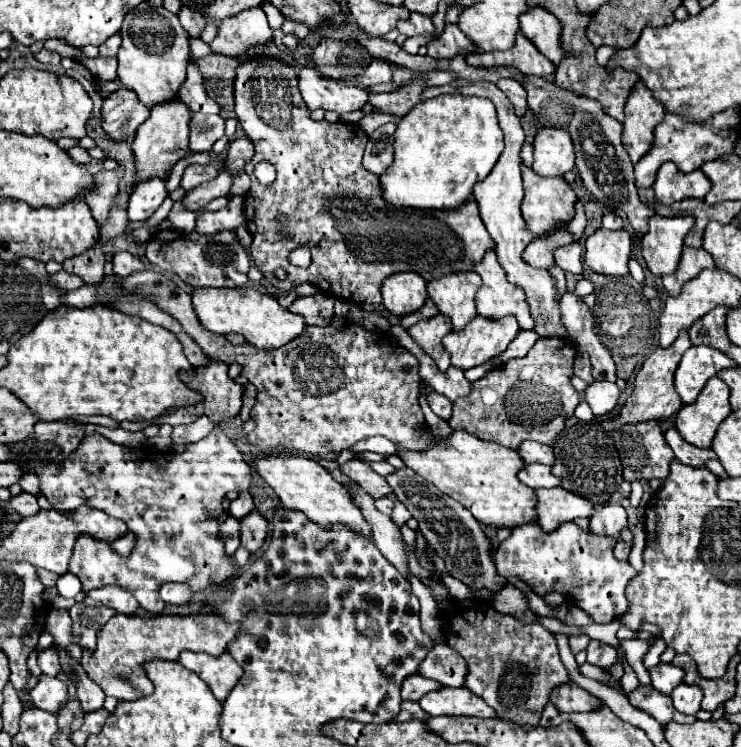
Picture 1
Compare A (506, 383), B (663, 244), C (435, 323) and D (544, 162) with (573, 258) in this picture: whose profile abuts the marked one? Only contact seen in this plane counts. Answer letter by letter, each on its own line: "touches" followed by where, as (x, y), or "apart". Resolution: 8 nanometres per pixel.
A: apart
B: apart
C: apart
D: apart

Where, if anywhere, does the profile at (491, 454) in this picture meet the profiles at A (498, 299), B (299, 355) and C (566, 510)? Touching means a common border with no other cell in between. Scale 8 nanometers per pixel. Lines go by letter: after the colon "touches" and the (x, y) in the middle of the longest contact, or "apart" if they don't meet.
A: apart
B: touches (419, 451)
C: touches (536, 506)

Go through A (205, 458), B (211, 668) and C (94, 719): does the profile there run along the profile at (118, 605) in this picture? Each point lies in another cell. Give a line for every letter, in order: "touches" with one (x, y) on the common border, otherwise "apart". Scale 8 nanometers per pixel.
A: touches (121, 588)
B: apart
C: apart

